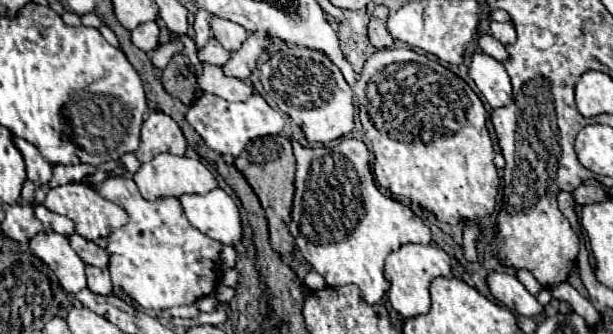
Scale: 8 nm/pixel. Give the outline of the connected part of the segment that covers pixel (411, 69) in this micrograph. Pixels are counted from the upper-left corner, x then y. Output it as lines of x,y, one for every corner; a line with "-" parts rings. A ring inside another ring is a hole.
403,46
369,56
355,84
355,94
359,100
359,118
375,156
373,174
381,188
399,200
431,212
445,224
483,220
495,212
499,176
493,164
495,152
487,132
487,112
465,80
439,62

